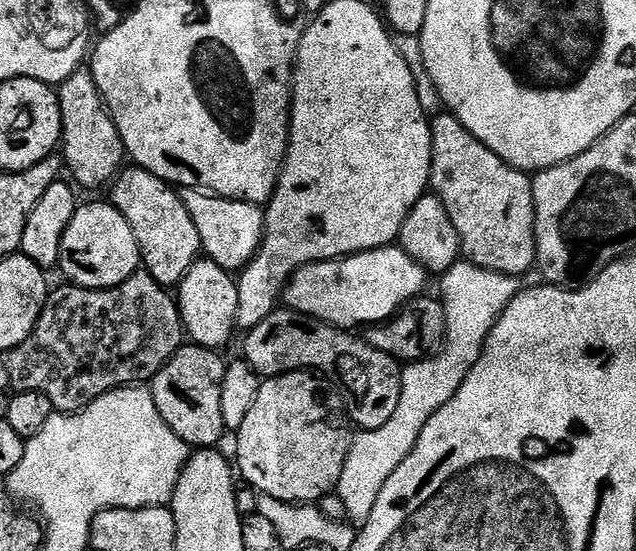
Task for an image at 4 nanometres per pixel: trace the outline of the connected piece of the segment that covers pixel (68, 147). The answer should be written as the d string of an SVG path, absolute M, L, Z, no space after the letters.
M81 67L58 87L58 96L62 111L62 161L67 172L68 169L72 172L71 180L81 190L100 189L103 185L104 188L111 186L125 164L123 161L126 161L126 154L122 139L118 135L118 127L104 108L98 83L94 83L87 68Z

